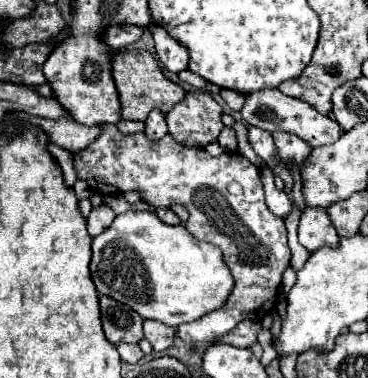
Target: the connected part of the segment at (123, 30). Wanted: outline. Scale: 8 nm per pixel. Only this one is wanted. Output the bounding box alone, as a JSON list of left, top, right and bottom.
[104,24,144,48]

